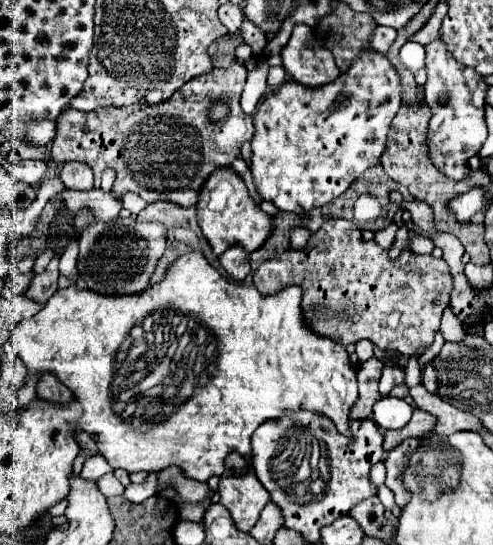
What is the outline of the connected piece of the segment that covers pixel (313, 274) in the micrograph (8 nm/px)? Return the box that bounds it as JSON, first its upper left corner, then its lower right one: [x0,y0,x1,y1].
[254,219,452,357]

